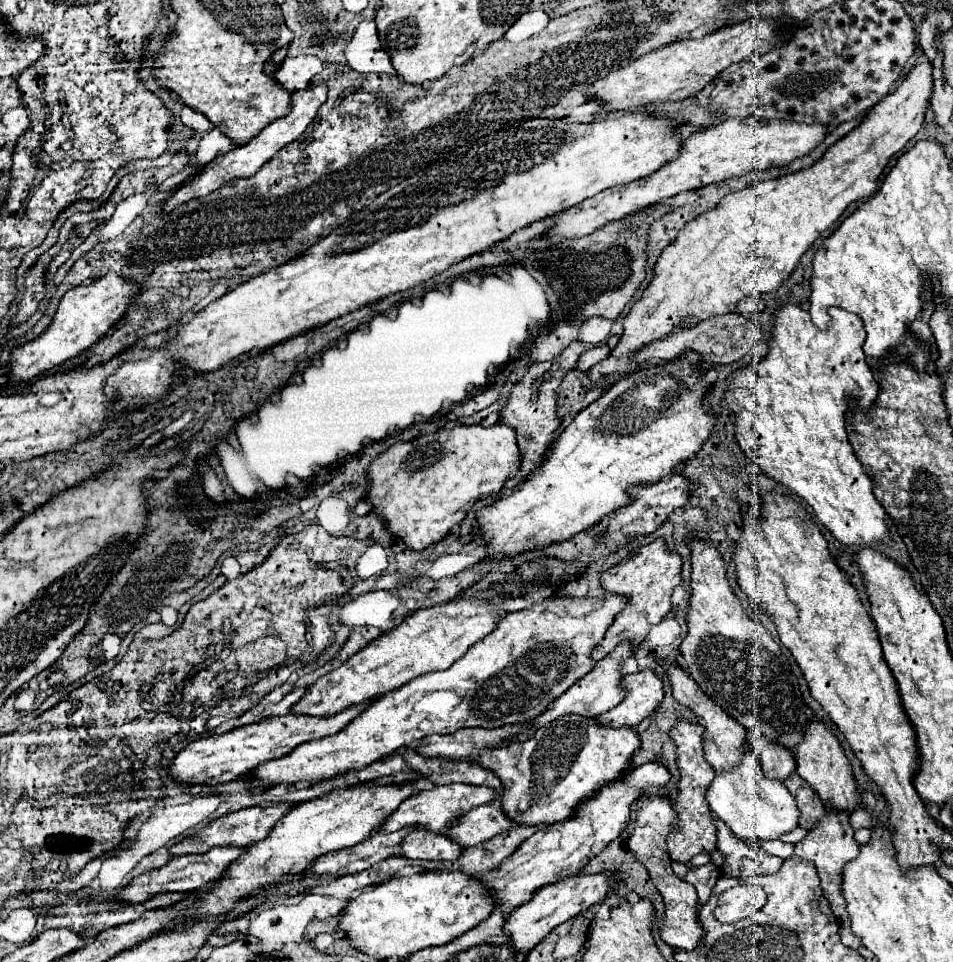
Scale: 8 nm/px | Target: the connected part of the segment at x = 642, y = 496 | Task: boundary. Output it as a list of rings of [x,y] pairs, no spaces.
[[[672,473],[668,479],[662,479],[658,483],[652,485],[644,485],[640,489],[632,491],[634,501],[626,507],[622,507],[620,511],[616,511],[614,515],[610,515],[608,519],[608,547],[616,549],[620,545],[626,545],[634,535],[646,535],[646,533],[654,533],[674,509],[686,507],[690,503],[690,479],[682,473]]]

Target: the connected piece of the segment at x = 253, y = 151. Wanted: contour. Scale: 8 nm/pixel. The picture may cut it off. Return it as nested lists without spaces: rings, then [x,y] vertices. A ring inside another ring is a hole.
[[[314,85],[314,87],[300,89],[300,91],[292,93],[292,111],[290,111],[286,117],[280,117],[280,119],[272,121],[272,123],[270,123],[268,127],[264,127],[256,137],[252,137],[246,145],[236,147],[236,149],[230,149],[230,151],[228,151],[226,155],[222,155],[220,159],[212,161],[206,171],[198,173],[192,181],[184,183],[178,191],[174,191],[174,195],[172,195],[168,201],[164,201],[162,209],[164,209],[164,211],[172,211],[172,209],[176,209],[178,205],[182,205],[182,203],[186,203],[186,201],[190,201],[190,199],[198,199],[198,197],[210,195],[212,191],[220,189],[222,185],[226,185],[226,183],[230,183],[230,181],[234,181],[234,179],[242,179],[242,177],[254,175],[254,173],[256,173],[264,163],[268,163],[282,147],[286,147],[288,143],[296,141],[296,139],[304,133],[304,129],[310,125],[310,121],[314,119],[316,111],[320,109],[320,105],[326,101],[326,95],[328,95],[328,87],[326,87],[326,85]]]

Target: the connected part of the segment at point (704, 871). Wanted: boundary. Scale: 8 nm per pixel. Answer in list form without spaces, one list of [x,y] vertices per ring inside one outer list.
[[[706,863],[706,865],[702,865],[702,867],[692,867],[692,869],[688,869],[688,875],[684,877],[684,881],[692,883],[692,885],[696,887],[698,901],[700,901],[698,907],[702,907],[702,905],[708,901],[708,897],[710,897],[712,889],[714,889],[714,883],[716,883],[718,877],[720,877],[720,869],[714,867],[712,863]]]

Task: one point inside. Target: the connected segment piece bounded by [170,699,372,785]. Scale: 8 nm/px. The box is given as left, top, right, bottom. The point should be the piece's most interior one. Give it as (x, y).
(216, 759)

